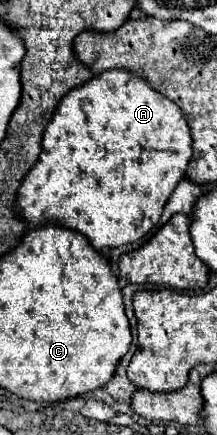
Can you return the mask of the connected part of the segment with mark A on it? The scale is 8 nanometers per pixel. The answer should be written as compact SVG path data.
M106 71L104 75L92 77L84 87L74 87L72 91L68 91L68 95L64 95L64 99L60 101L60 107L56 107L56 115L52 117L52 123L48 123L48 127L44 131L42 153L40 153L36 165L26 175L26 179L24 179L22 187L20 187L20 197L18 197L20 213L34 227L36 225L44 225L48 221L54 221L54 223L60 223L62 227L74 229L74 231L82 233L84 237L88 237L92 247L98 249L98 251L104 251L104 249L110 249L110 247L128 245L132 241L142 239L150 229L156 227L156 223L160 221L162 209L164 209L166 201L170 199L174 187L186 175L190 157L192 157L190 127L188 127L188 121L186 121L184 113L180 111L180 107L176 107L176 103L172 103L170 99L164 99L164 95L152 91L152 87L148 87L148 83L144 83L142 79L136 79L136 75L128 75L128 71Z

